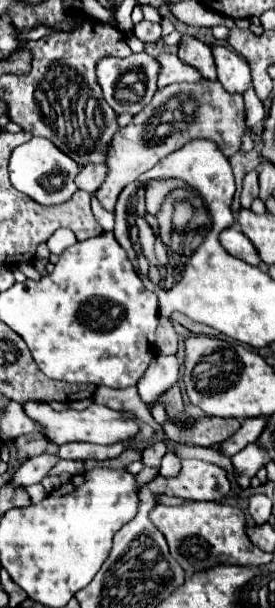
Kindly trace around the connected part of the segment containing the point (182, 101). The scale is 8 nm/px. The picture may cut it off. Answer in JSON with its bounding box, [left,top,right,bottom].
[95,81,245,211]

